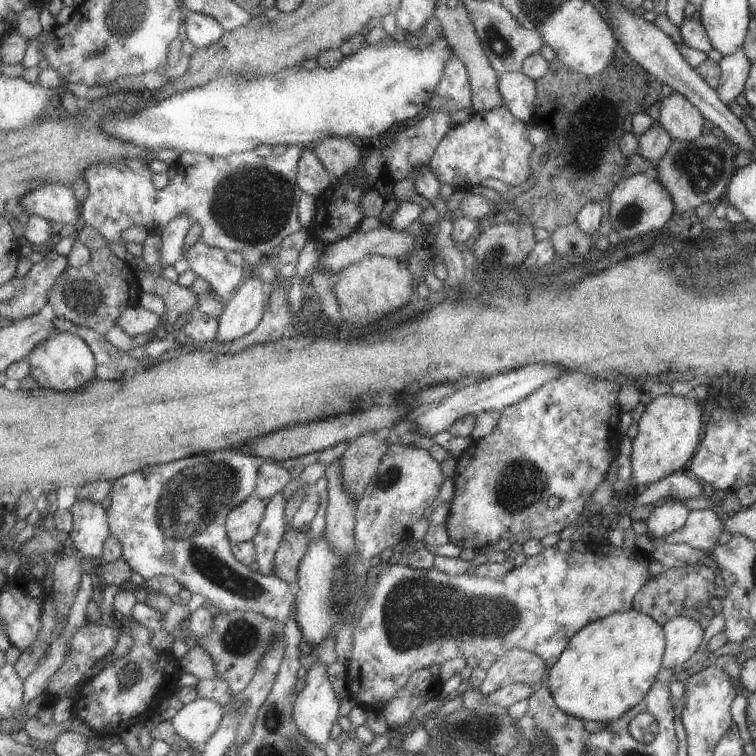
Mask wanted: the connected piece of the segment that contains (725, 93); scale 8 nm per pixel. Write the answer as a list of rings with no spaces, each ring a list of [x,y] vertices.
[[[739,48],[733,54],[723,56],[717,66],[719,66],[719,84],[715,92],[725,104],[729,104],[743,92],[747,76],[749,76],[751,60],[743,52],[743,48]]]

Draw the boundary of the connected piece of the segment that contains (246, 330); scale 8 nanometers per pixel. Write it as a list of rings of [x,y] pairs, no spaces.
[[[249,276],[249,280],[229,300],[225,300],[221,304],[223,304],[225,310],[223,310],[221,318],[219,318],[221,326],[219,326],[217,340],[227,344],[227,342],[235,342],[235,340],[247,336],[247,334],[251,334],[261,324],[261,318],[263,318],[265,310],[269,310],[269,294],[265,290],[265,284],[259,278]]]

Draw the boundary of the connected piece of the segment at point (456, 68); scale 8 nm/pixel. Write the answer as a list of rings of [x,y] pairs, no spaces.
[[[453,52],[451,64],[447,64],[445,76],[441,80],[441,86],[437,88],[435,96],[431,98],[431,104],[427,106],[429,112],[457,112],[473,106],[473,86],[471,76],[467,70],[467,64]]]

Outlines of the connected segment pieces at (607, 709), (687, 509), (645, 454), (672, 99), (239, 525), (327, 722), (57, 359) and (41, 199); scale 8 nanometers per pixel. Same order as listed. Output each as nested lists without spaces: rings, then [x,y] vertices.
[[[633,608],[589,624],[571,640],[557,664],[549,668],[545,676],[547,688],[551,688],[559,708],[571,716],[603,724],[621,720],[653,686],[655,674],[663,666],[659,664],[663,662],[661,656],[665,656],[663,636],[665,632],[651,616]]]
[[[673,498],[655,504],[655,508],[645,520],[647,538],[665,540],[667,536],[679,532],[679,528],[683,528],[683,524],[687,522],[687,516],[691,514],[691,510],[693,506],[689,506],[687,502],[673,500]]]
[[[673,394],[657,396],[645,406],[637,422],[637,436],[631,440],[631,478],[635,488],[655,484],[657,480],[663,480],[683,468],[699,444],[701,412],[705,408],[707,406],[701,406],[687,396]]]
[[[677,92],[661,100],[657,126],[661,126],[673,142],[695,142],[703,134],[703,120],[701,112]]]
[[[253,494],[245,504],[241,504],[231,512],[227,520],[227,530],[235,546],[247,544],[259,534],[263,518],[267,516],[267,504],[269,504],[267,500]]]
[[[325,664],[307,670],[305,680],[305,690],[299,694],[295,704],[295,724],[311,744],[325,748],[327,742],[333,740],[341,698],[333,690],[333,680],[327,678]]]
[[[55,330],[51,338],[35,346],[35,350],[27,356],[27,362],[31,364],[31,376],[35,376],[41,386],[55,388],[55,390],[75,390],[81,388],[85,382],[97,376],[97,356],[91,350],[91,346],[85,342],[85,338],[73,334],[73,332],[59,332]]]
[[[59,182],[41,184],[31,192],[27,192],[21,204],[31,218],[41,216],[57,222],[59,226],[65,226],[65,224],[73,224],[77,228],[81,226],[79,200],[71,190],[71,186],[67,184],[59,184]]]

